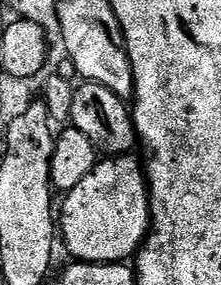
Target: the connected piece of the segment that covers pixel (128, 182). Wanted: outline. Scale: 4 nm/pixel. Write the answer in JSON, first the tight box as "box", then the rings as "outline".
{"box":[61,154,151,263],"outline":[[[130,154],[107,157],[98,163],[77,185],[77,189],[66,192],[61,211],[61,243],[67,246],[70,258],[85,263],[121,263],[131,258],[143,245],[151,230],[151,196],[147,186],[147,172],[142,162],[131,159]]]}

